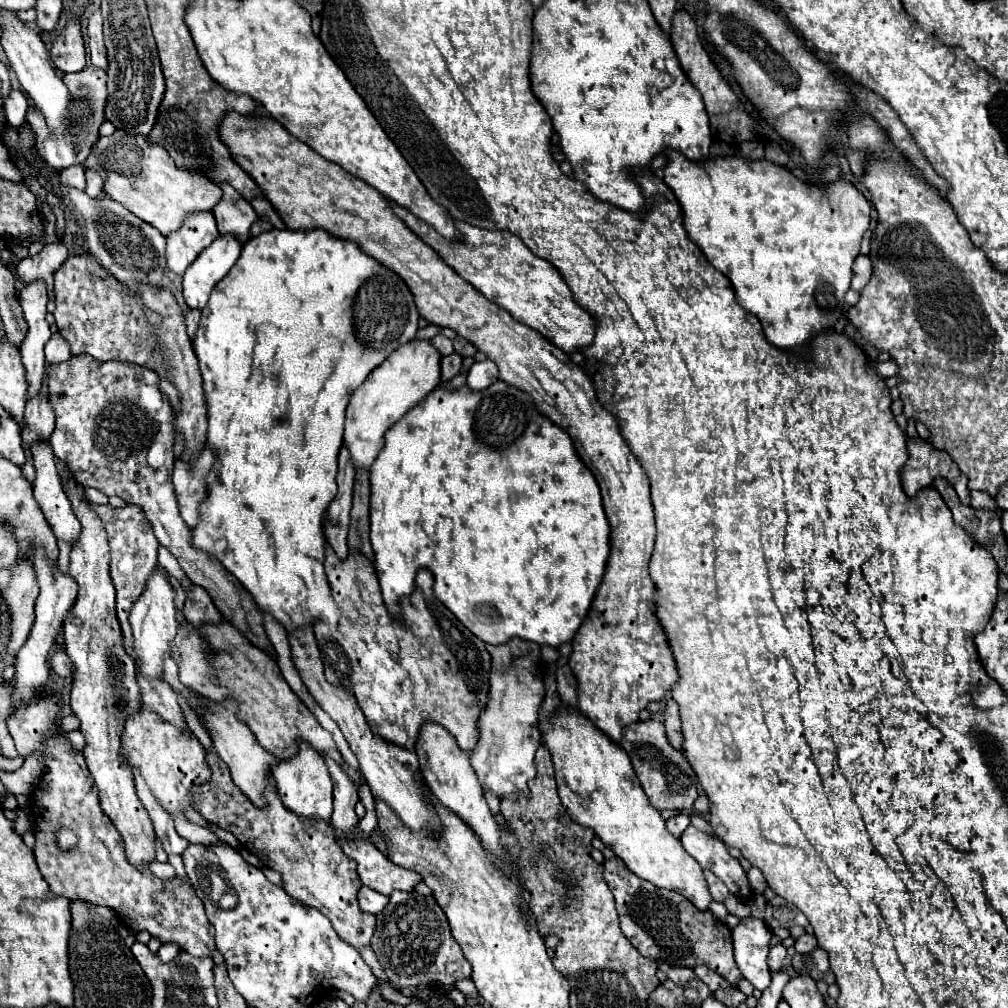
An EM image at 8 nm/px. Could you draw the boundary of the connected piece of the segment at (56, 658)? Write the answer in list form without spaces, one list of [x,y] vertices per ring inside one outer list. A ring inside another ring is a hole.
[[[58,649],[56,653],[52,653],[50,659],[48,659],[48,663],[50,663],[50,669],[58,677],[62,677],[62,679],[74,679],[76,669],[74,669],[74,663],[72,663],[72,659],[68,657],[68,653],[64,649]]]

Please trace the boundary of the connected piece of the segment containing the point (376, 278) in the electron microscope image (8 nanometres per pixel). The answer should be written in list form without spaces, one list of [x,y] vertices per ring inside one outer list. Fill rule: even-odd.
[[[270,229],[270,231],[260,233],[258,237],[250,237],[248,243],[244,243],[244,247],[242,247],[240,259],[236,261],[232,271],[212,289],[208,305],[202,309],[200,327],[198,327],[198,333],[196,333],[196,339],[192,341],[192,345],[196,351],[198,363],[200,363],[206,405],[208,405],[206,445],[216,455],[216,463],[214,463],[212,473],[206,479],[208,499],[200,507],[200,523],[192,531],[192,535],[194,535],[192,545],[196,545],[196,549],[202,549],[206,553],[216,555],[216,559],[246,587],[246,591],[254,597],[256,605],[262,611],[272,613],[278,619],[278,623],[284,625],[288,631],[292,631],[296,627],[312,625],[322,617],[326,617],[328,623],[332,623],[332,625],[336,625],[340,619],[340,609],[336,607],[336,603],[330,595],[330,585],[328,585],[326,573],[324,573],[324,543],[326,543],[324,513],[326,513],[328,505],[332,503],[332,499],[336,497],[336,479],[334,477],[336,477],[336,469],[338,469],[338,463],[336,463],[338,451],[342,447],[342,431],[344,431],[344,443],[352,455],[354,465],[370,469],[376,455],[384,447],[384,433],[406,411],[410,411],[410,407],[418,405],[430,391],[434,391],[440,385],[440,357],[442,355],[438,353],[438,349],[430,341],[414,339],[416,331],[418,331],[418,319],[420,319],[420,315],[418,315],[418,309],[414,305],[414,297],[412,297],[410,289],[406,287],[406,283],[394,271],[390,271],[388,267],[380,265],[376,259],[366,255],[358,247],[358,243],[332,237],[324,229],[310,229],[310,231]]]

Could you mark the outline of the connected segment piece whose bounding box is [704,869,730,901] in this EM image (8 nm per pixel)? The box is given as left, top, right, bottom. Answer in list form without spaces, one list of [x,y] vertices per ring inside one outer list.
[[[704,871],[704,877],[706,877],[706,883],[708,883],[708,889],[710,889],[710,895],[712,895],[712,899],[714,901],[724,901],[724,897],[726,895],[730,895],[728,893],[728,887],[712,873],[712,871]]]

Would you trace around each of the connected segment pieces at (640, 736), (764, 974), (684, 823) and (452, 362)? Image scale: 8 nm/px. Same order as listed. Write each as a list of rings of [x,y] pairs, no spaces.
[[[658,719],[648,721],[636,721],[624,727],[624,737],[620,741],[620,747],[630,755],[630,761],[634,765],[634,771],[640,779],[640,785],[644,793],[648,795],[650,803],[662,811],[662,809],[680,809],[680,811],[692,811],[692,803],[698,797],[698,781],[696,773],[684,759],[682,751],[674,749],[666,735],[664,735],[664,723]]]
[[[744,917],[736,927],[732,927],[734,961],[742,975],[760,991],[770,983],[770,969],[766,965],[770,937],[772,933],[766,923],[756,917]]]
[[[676,815],[676,817],[670,817],[670,819],[666,821],[666,829],[668,829],[674,837],[680,837],[682,831],[684,831],[688,825],[690,825],[688,815]]]
[[[458,353],[442,357],[442,381],[450,381],[454,375],[460,373],[460,369],[462,369],[462,357]]]

